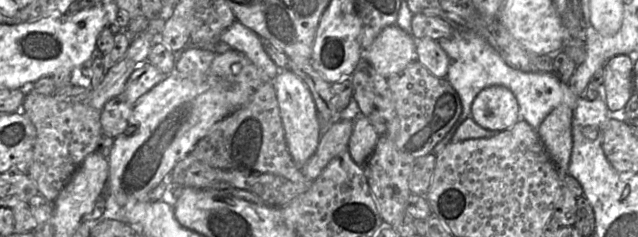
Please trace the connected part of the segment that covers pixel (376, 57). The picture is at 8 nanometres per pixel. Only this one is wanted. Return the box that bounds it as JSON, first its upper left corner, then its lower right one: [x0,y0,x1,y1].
[363,24,417,79]

